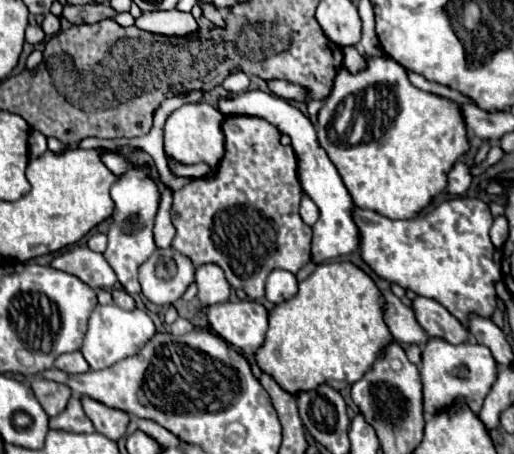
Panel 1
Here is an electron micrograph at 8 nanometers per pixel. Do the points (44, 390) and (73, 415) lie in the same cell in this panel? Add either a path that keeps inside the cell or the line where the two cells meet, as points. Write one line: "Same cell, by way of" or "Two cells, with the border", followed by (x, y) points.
Two cells, with the border (50, 417), (62, 413), (72, 395)

